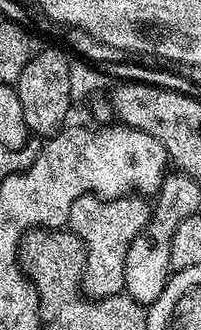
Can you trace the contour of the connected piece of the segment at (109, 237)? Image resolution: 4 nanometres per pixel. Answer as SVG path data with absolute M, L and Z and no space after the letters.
M86 194L73 200L73 208L69 212L69 229L87 245L87 259L83 265L83 292L88 298L108 298L114 294L124 293L125 256L133 240L147 226L151 219L152 207L147 206L148 199L143 196L126 198L101 198L97 194Z

